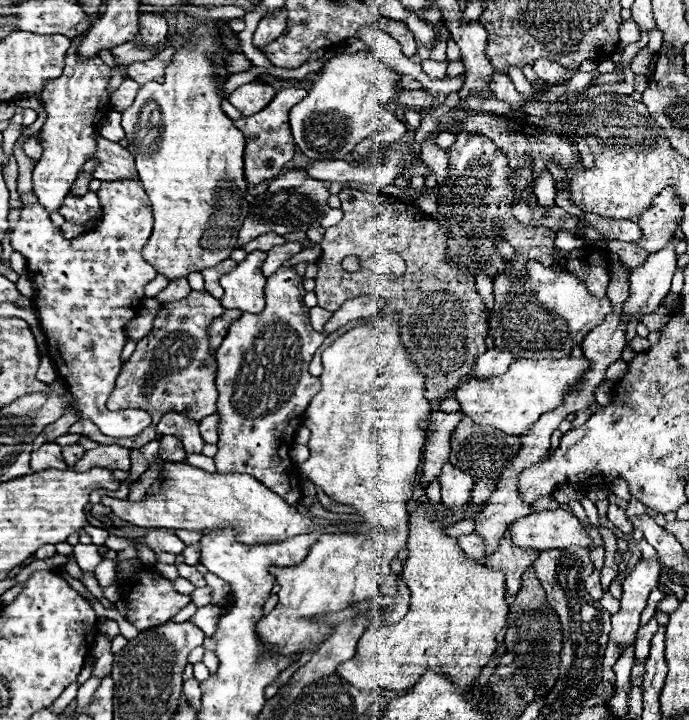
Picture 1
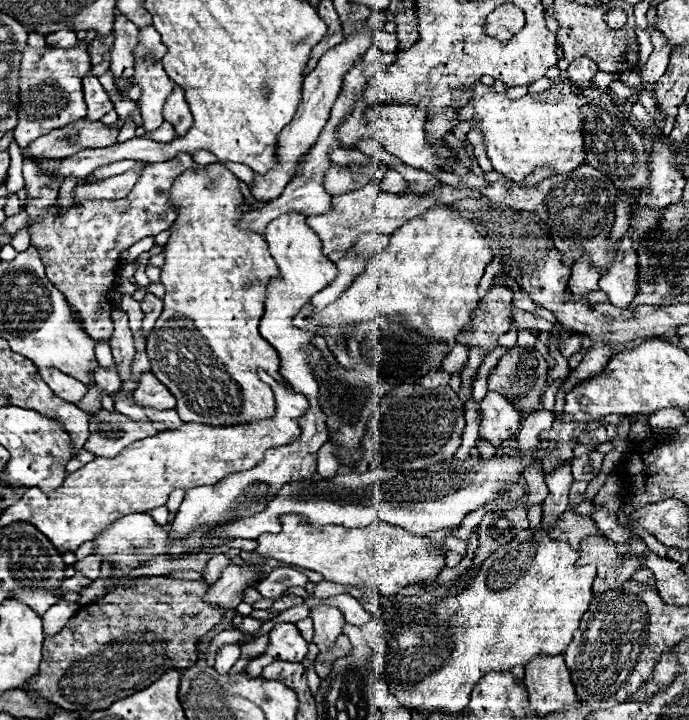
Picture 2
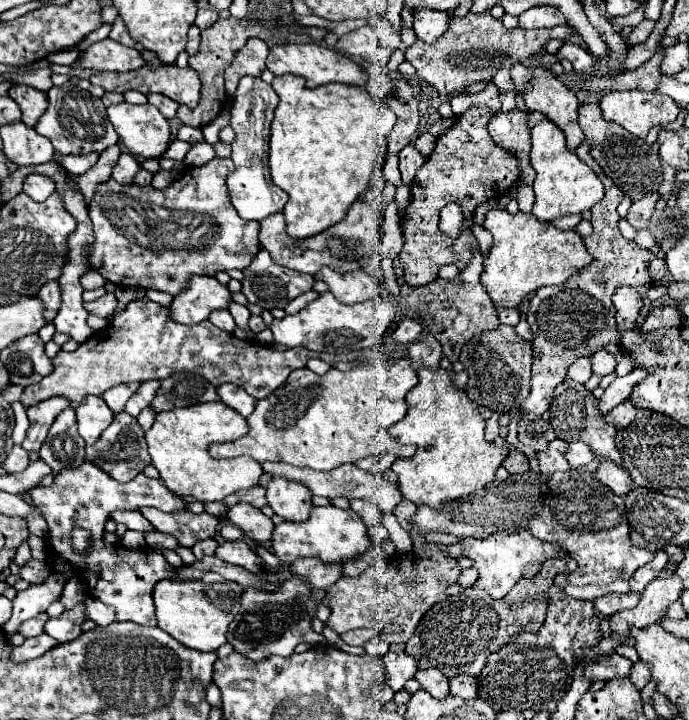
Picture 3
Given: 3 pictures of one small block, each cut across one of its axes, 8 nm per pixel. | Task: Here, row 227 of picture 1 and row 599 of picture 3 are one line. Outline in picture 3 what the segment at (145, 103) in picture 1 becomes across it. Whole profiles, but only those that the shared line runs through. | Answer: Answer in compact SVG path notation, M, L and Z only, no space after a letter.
M160 580L154 588L154 604L158 628L176 638L182 646L198 650L198 652L214 652L222 644L226 644L226 632L230 622L234 620L242 586L236 582L226 582L230 588L226 592L214 590L216 584L208 584L202 580Z

